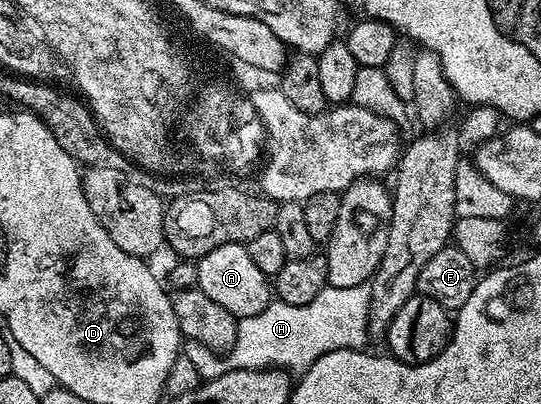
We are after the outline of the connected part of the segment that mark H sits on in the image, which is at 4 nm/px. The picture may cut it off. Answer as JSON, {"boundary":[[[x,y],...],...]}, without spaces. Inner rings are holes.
{"boundary":[[[370,283],[344,288],[323,288],[313,302],[305,306],[289,306],[272,302],[261,310],[261,314],[242,317],[235,325],[235,341],[226,352],[215,352],[207,344],[187,340],[181,352],[197,366],[204,381],[216,380],[221,374],[233,370],[257,370],[269,368],[288,374],[302,374],[325,354],[333,350],[362,349],[368,343]]]}

